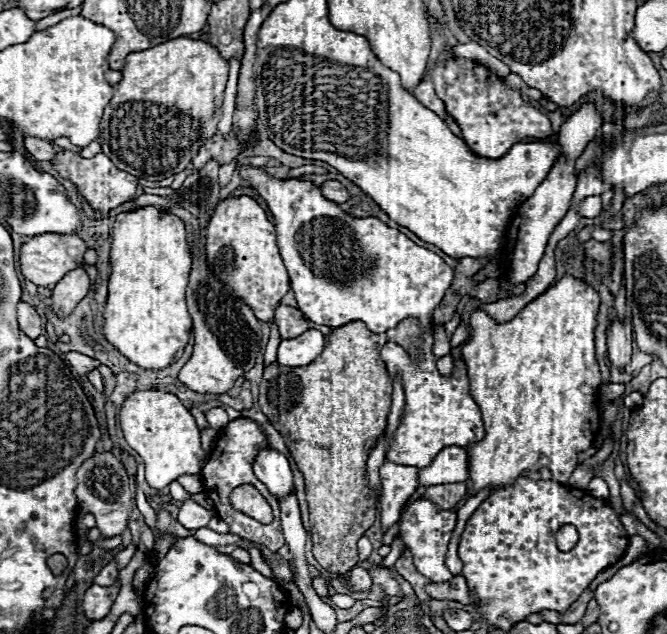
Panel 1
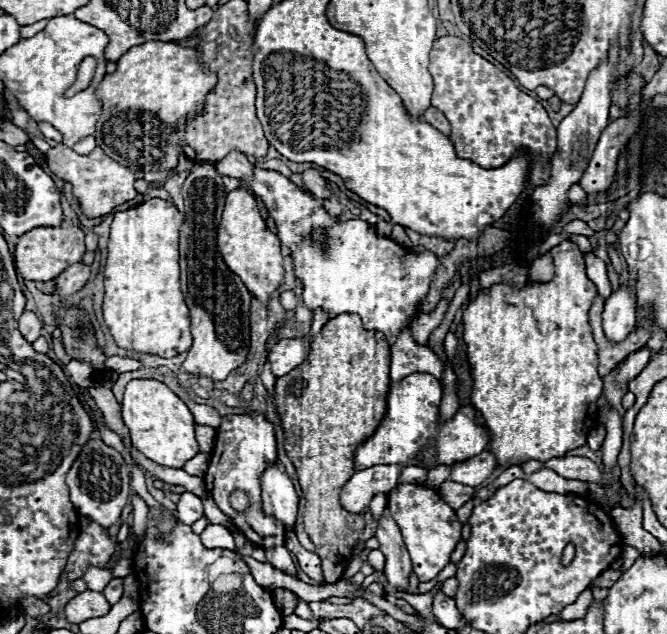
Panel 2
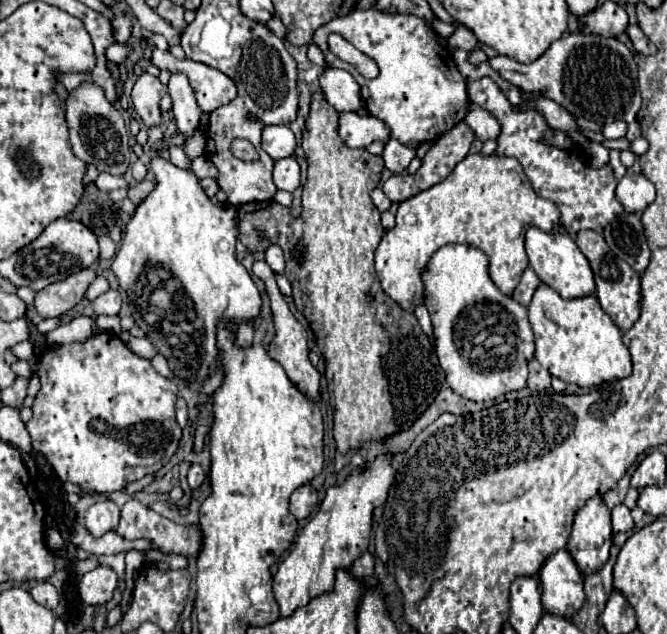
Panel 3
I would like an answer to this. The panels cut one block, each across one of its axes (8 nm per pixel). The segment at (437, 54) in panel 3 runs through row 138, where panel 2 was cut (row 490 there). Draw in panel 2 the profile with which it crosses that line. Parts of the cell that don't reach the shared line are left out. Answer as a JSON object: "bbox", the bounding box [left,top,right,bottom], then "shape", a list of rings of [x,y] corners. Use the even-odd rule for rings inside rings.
{"bbox":[388,484,462,582],"shape":[[[400,484],[388,498],[388,506],[410,552],[414,574],[420,578],[420,582],[434,580],[450,562],[450,554],[460,540],[462,524],[458,522],[456,512],[440,498],[438,490],[430,490],[424,484]]]}

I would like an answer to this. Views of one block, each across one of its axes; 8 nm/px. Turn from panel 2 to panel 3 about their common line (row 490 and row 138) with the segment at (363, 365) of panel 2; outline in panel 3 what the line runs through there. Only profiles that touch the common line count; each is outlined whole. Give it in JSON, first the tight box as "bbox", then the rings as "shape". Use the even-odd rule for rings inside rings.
{"bbox":[238,92,444,454],"shape":[[[322,92],[312,96],[310,114],[306,118],[306,128],[302,136],[302,148],[308,160],[308,182],[302,196],[302,214],[292,218],[288,208],[274,208],[276,202],[252,202],[238,206],[238,240],[252,252],[264,252],[272,242],[280,244],[284,256],[296,248],[300,240],[300,268],[286,268],[286,278],[292,284],[292,298],[300,304],[300,312],[306,316],[316,344],[326,360],[326,378],[330,378],[332,388],[332,408],[334,408],[334,440],[342,454],[358,450],[362,444],[372,440],[382,440],[390,434],[410,428],[422,412],[434,402],[442,384],[444,370],[438,364],[434,348],[428,336],[422,332],[418,320],[406,314],[394,304],[380,288],[374,270],[374,252],[384,234],[380,224],[380,212],[374,206],[370,192],[378,186],[380,174],[384,170],[382,156],[372,156],[368,150],[348,148],[336,132],[338,112],[330,106]]]}

